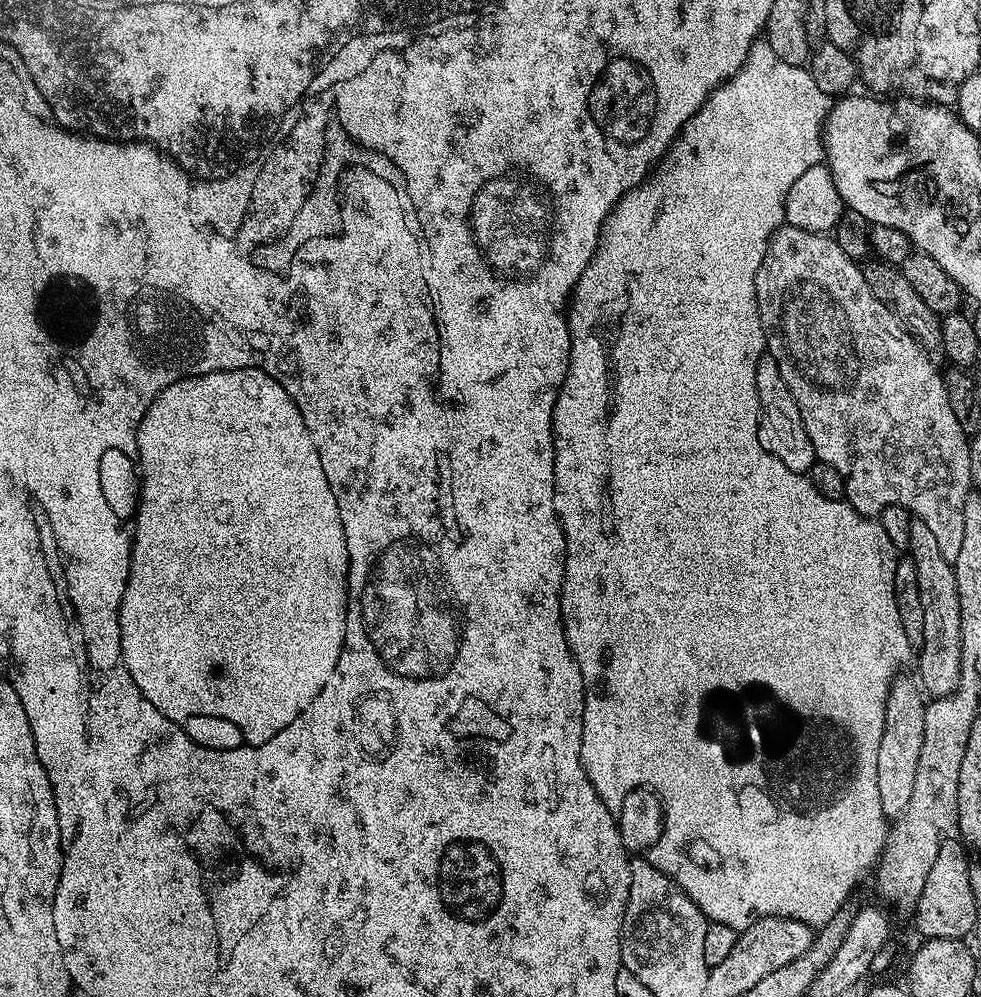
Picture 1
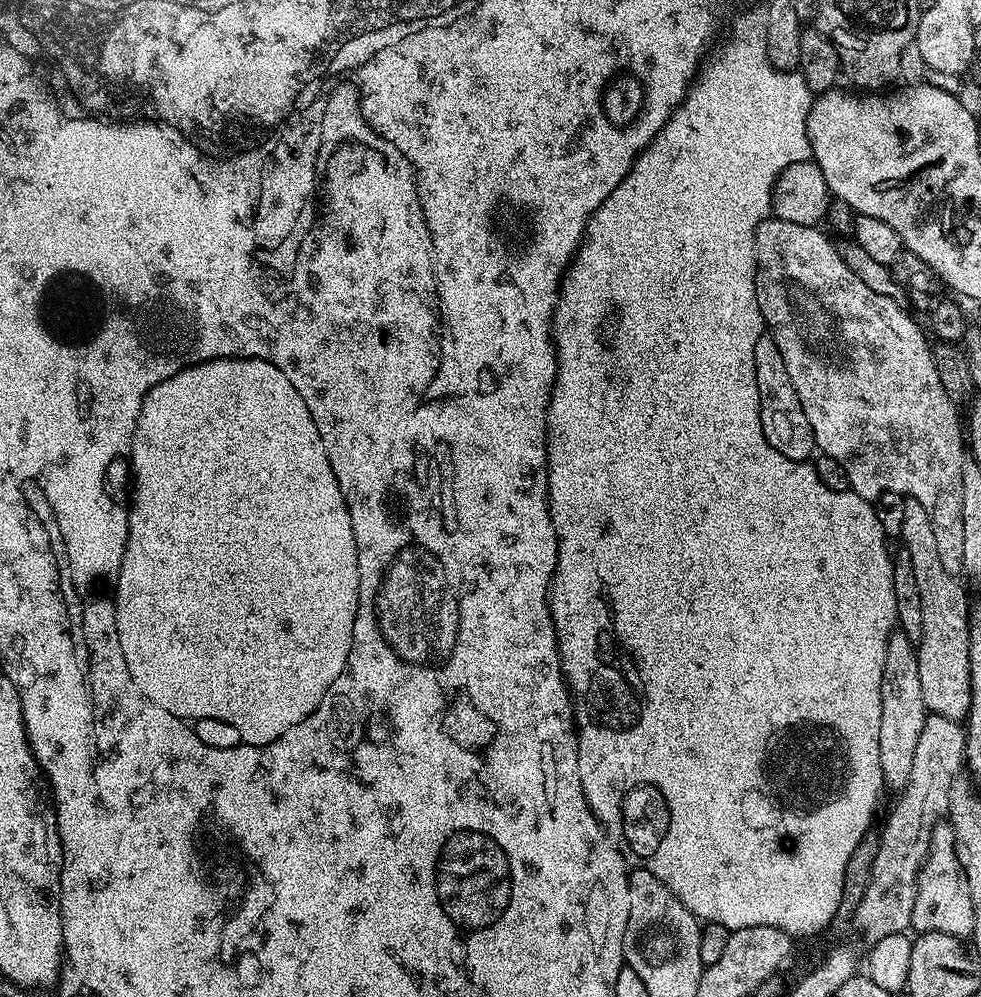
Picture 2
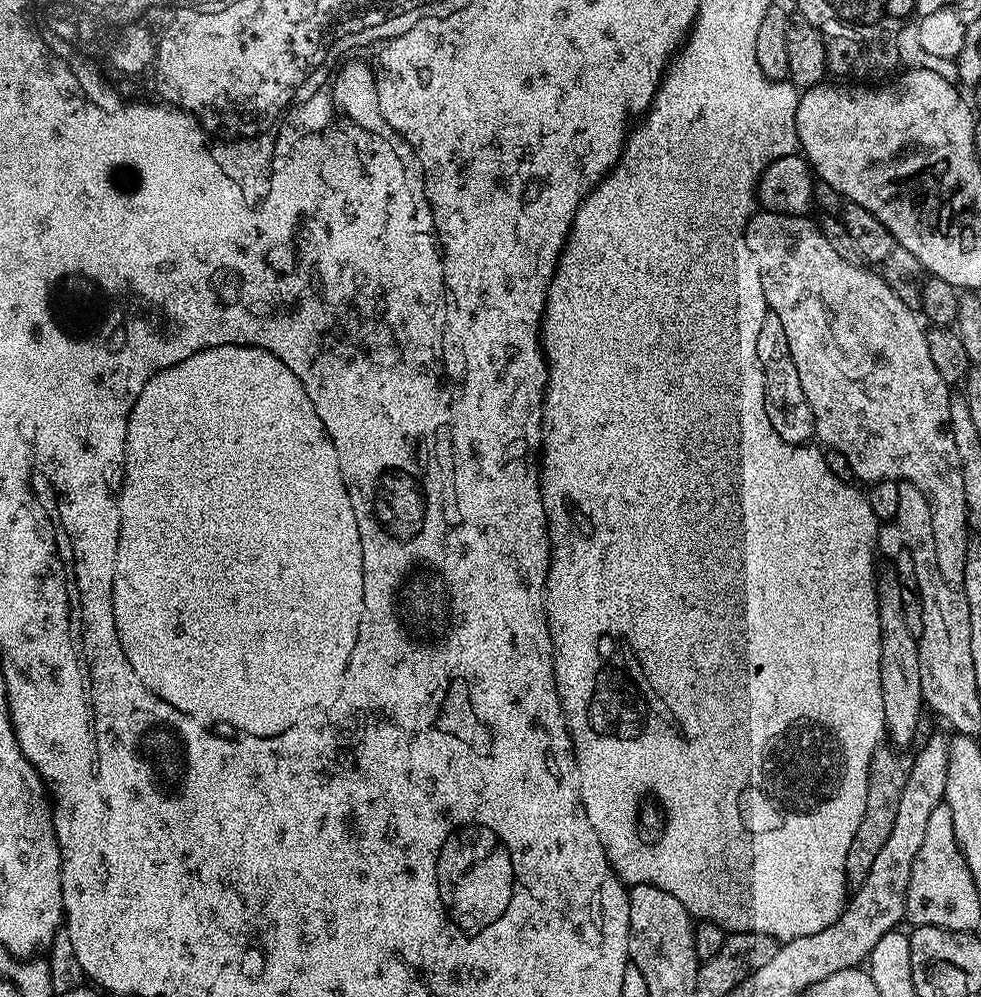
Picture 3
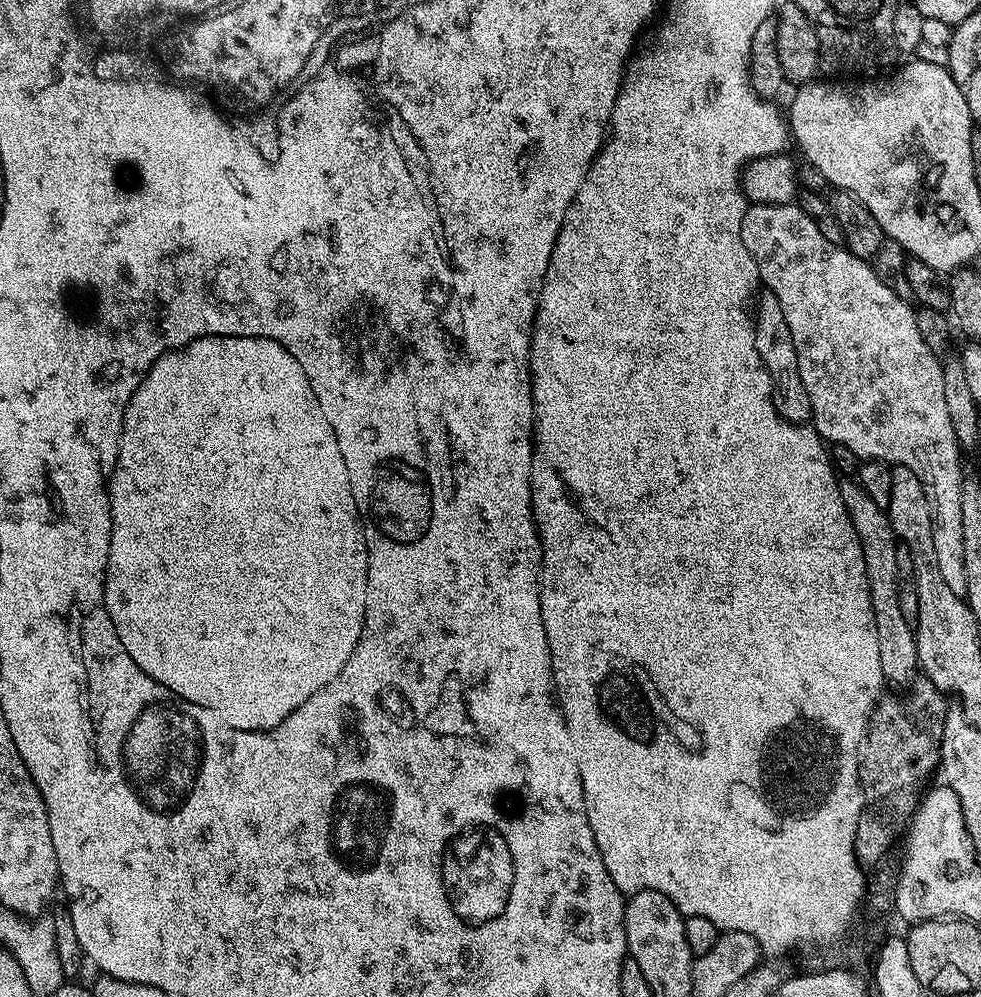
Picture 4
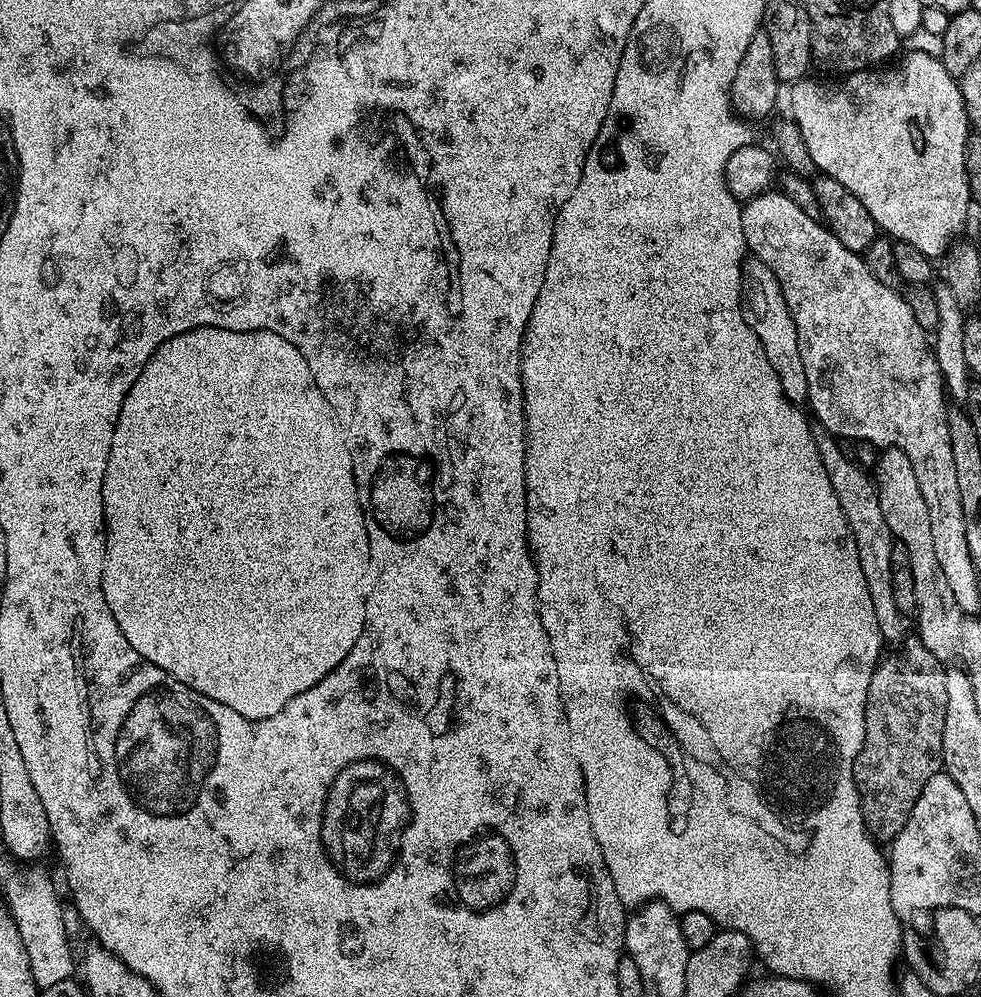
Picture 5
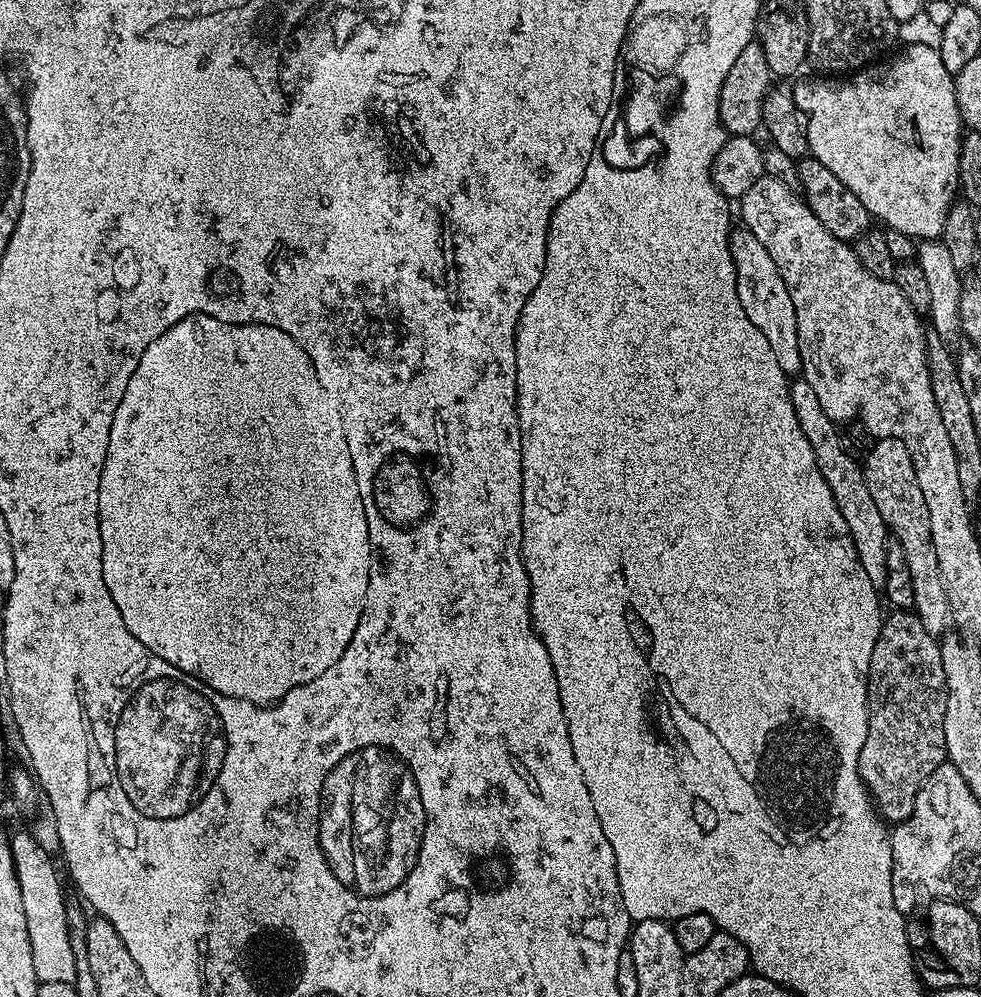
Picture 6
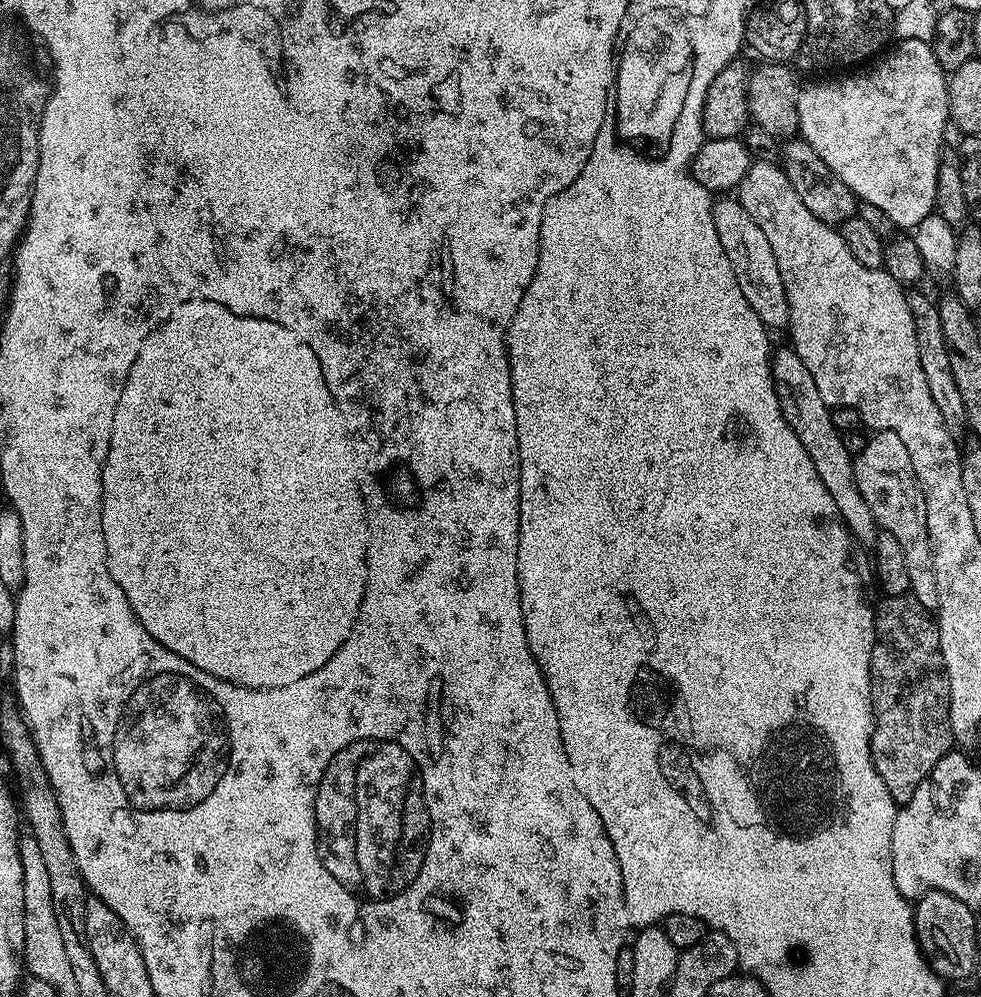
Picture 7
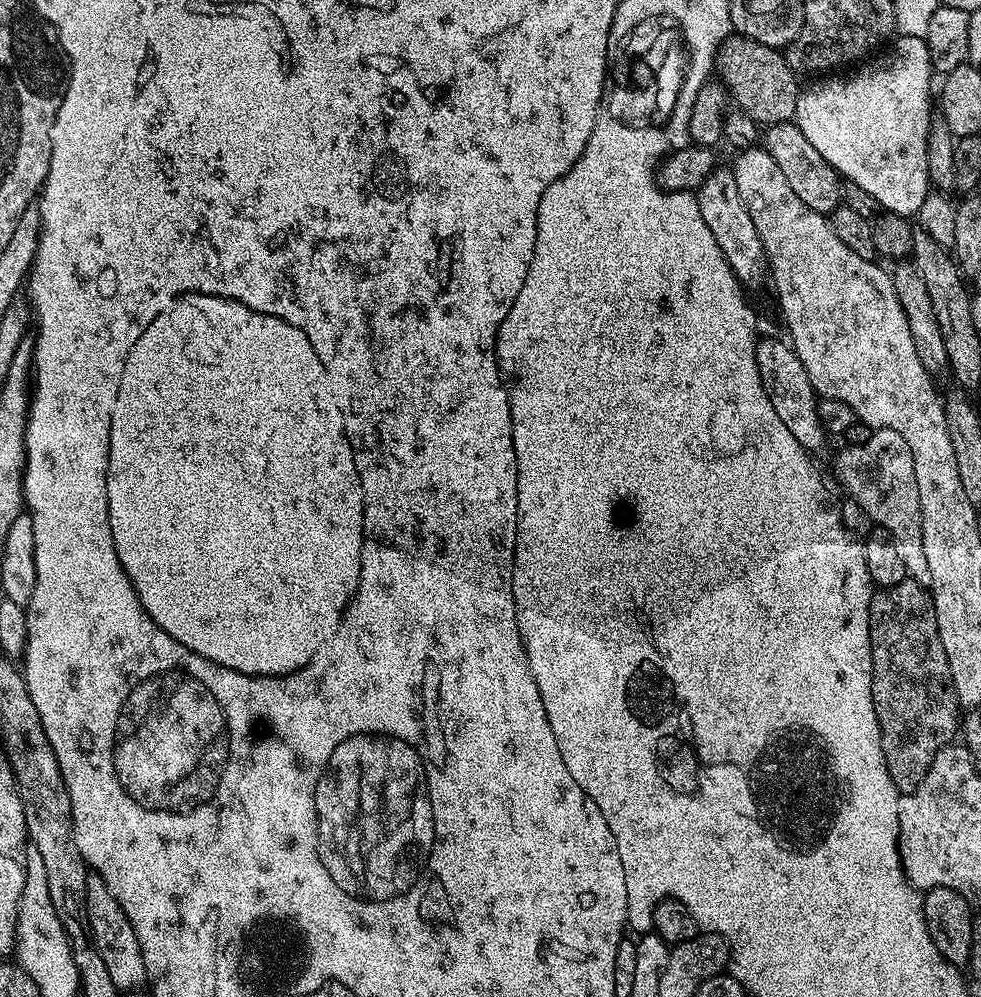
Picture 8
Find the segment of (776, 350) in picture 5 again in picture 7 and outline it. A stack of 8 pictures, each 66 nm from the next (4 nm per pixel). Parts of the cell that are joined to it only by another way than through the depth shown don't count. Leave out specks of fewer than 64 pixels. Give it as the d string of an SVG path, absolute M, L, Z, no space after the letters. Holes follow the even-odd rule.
M720 198L713 203L712 213L714 214L715 229L718 233L718 240L726 258L733 267L734 278L741 287L742 296L759 316L759 320L765 327L785 329L789 320L789 304L786 302L785 290L782 286L781 275L778 274L778 264L775 261L774 250L762 233L758 224L749 217L739 199Z

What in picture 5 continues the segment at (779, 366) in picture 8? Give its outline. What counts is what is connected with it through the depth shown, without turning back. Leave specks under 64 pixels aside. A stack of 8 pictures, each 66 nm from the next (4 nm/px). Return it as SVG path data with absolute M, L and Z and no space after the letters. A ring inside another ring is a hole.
M823 430L817 431L815 437L818 454L822 458L822 466L826 466L830 486L834 486L834 495L842 505L842 514L846 514L846 522L850 526L854 546L858 546L858 562L862 562L862 575L866 578L866 590L870 590L870 603L873 604L874 615L878 618L880 639L885 645L896 643L899 645L909 635L907 632L910 620L905 612L898 610L898 606L894 603L892 559L897 541L892 535L886 518L882 515L882 502L878 498L878 490L873 477L855 460L846 458L838 450L837 437Z

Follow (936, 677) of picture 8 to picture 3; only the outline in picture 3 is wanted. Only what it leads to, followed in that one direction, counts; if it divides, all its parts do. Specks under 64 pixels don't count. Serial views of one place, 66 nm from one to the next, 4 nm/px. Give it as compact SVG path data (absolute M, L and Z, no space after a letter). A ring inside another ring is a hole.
M881 747L872 755L872 765L868 771L866 810L862 814L862 822L858 830L854 830L850 850L846 850L844 878L849 889L852 890L862 886L869 870L874 867L874 858L878 858L878 854L882 851L882 842L890 838L890 826L894 826L894 817L898 815L898 802L901 801L902 790L906 786L908 768L891 752L893 749L888 748Z

